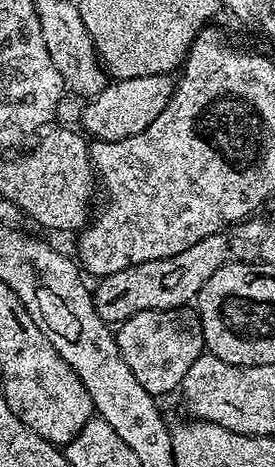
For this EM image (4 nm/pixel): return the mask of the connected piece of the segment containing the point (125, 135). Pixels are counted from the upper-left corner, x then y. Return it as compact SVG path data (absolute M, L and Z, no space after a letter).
M172 74L137 75L133 79L115 79L100 91L96 97L90 98L83 109L82 132L88 138L100 141L116 141L129 139L133 135L141 135L165 111L165 103L175 90Z

